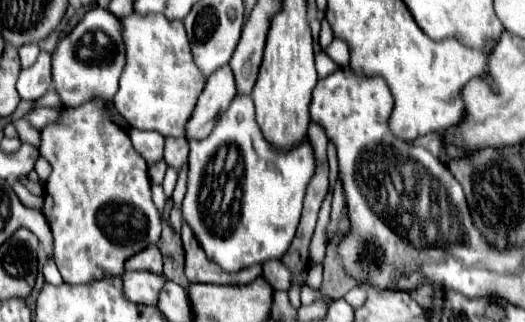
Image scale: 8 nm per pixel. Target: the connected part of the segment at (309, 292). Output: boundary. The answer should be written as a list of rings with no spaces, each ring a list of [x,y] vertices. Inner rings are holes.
[[[308,286],[302,288],[302,304],[311,304],[319,299],[324,299],[328,304],[331,304],[334,301],[330,297],[324,296],[320,290],[312,290],[312,288],[308,288]]]

